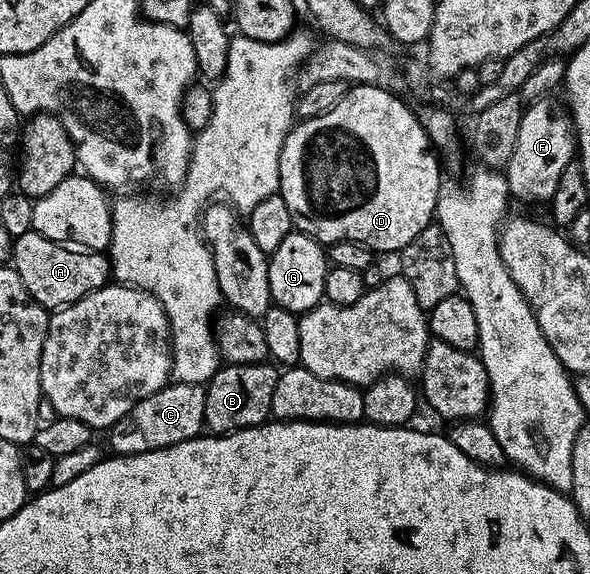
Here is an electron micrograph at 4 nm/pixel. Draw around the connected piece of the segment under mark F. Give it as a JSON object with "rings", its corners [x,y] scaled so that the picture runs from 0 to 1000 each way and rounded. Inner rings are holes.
{"rings":[[[914,171],[885,192],[880,239],[873,244],[873,267],[866,267],[866,280],[853,294],[863,338],[871,348],[929,355],[941,336],[954,294],[961,294],[961,287],[973,282],[971,209],[961,199],[959,181],[949,171],[937,171]]]}

